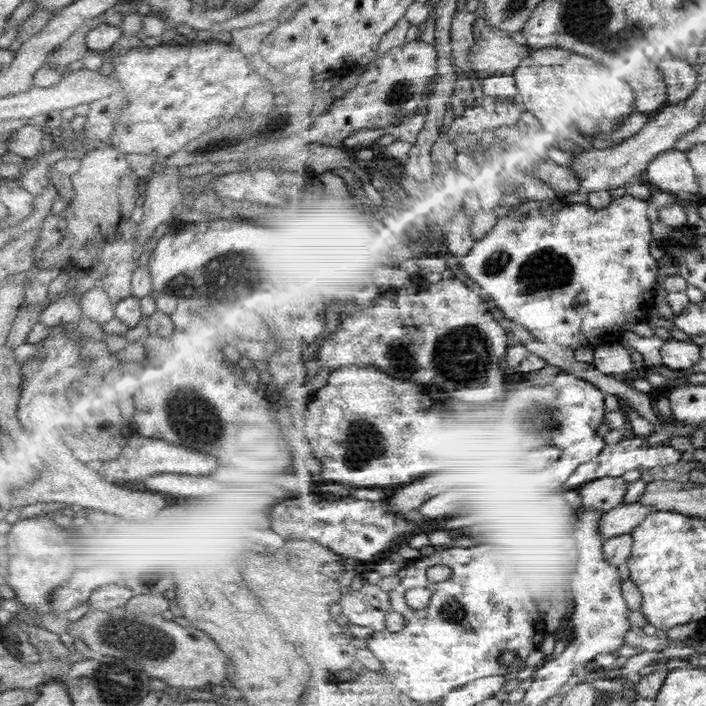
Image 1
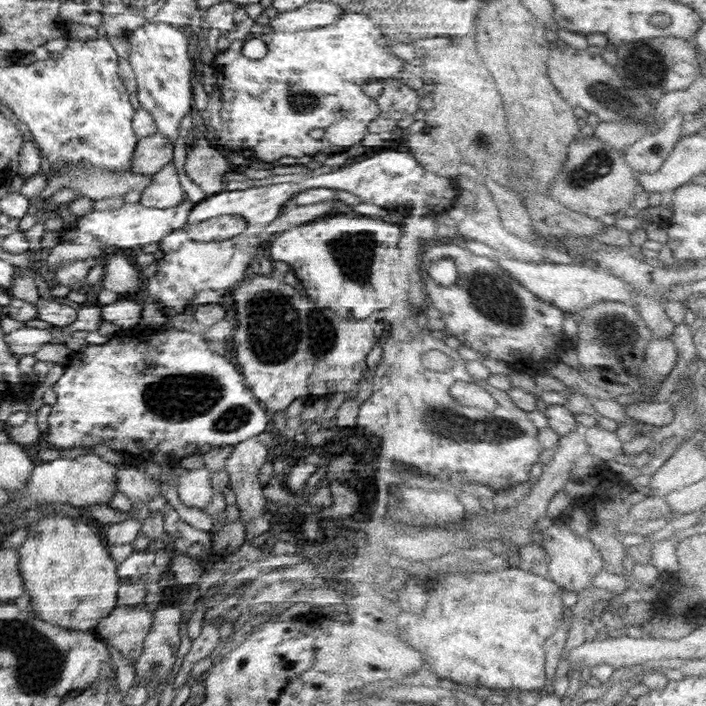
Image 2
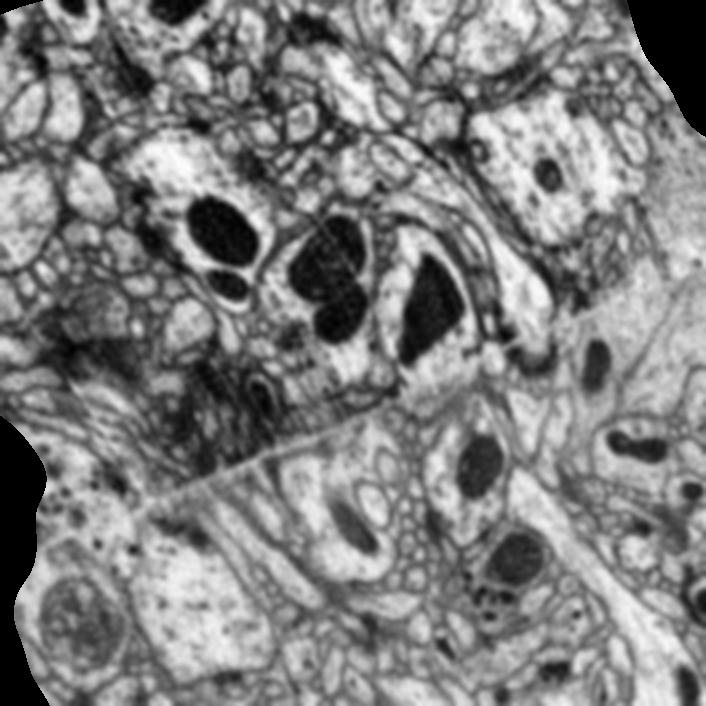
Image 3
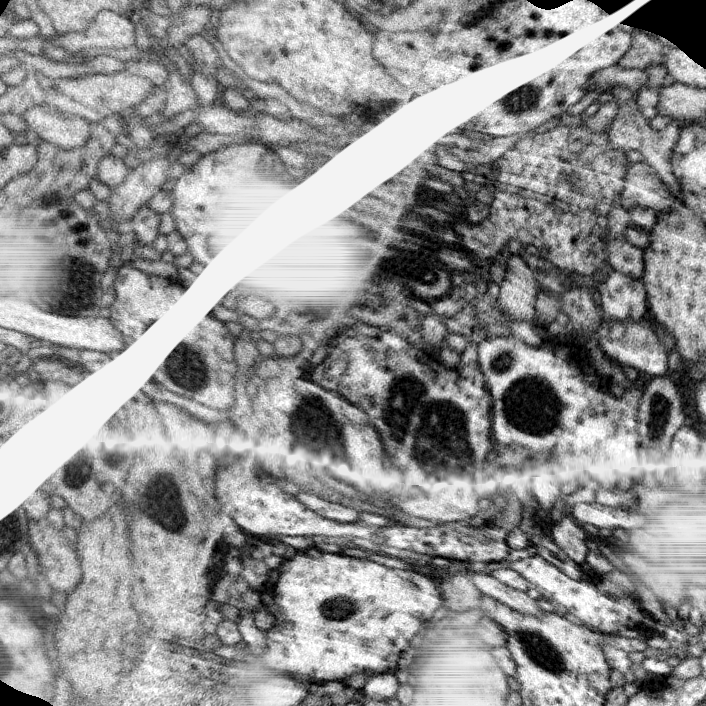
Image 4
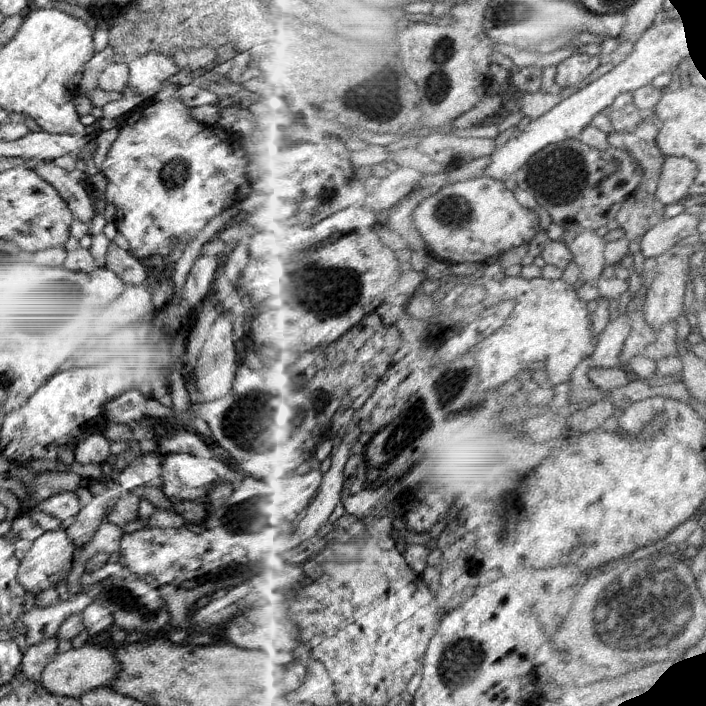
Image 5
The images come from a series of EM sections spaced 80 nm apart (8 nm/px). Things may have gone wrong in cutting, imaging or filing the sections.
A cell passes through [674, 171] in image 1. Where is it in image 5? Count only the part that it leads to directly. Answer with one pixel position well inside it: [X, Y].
[74, 672]

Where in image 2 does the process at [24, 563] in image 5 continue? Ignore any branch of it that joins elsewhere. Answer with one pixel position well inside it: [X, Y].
[24, 340]

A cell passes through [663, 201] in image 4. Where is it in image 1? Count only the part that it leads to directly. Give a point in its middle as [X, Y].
[498, 53]

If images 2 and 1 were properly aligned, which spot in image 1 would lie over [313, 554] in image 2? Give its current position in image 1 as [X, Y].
[351, 134]

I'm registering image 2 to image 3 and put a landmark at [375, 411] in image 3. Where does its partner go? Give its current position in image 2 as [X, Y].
[395, 345]

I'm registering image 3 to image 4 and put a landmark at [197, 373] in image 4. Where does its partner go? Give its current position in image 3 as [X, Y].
[478, 449]

